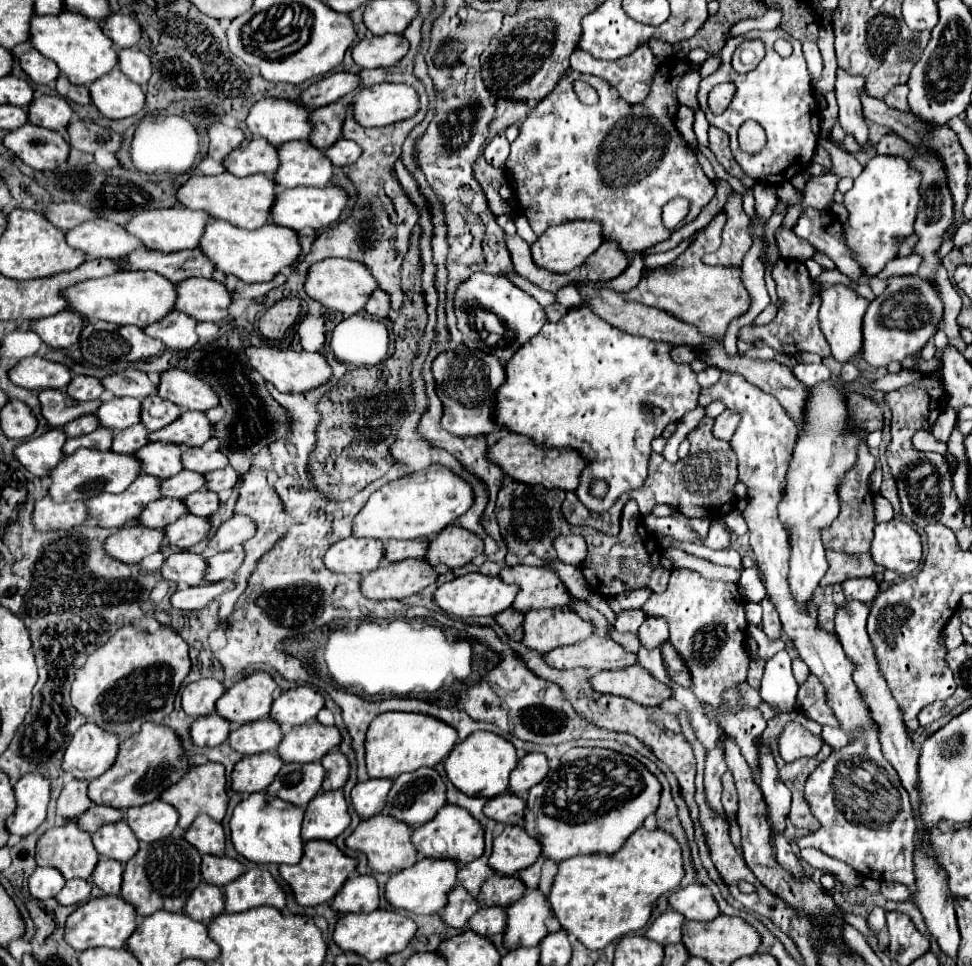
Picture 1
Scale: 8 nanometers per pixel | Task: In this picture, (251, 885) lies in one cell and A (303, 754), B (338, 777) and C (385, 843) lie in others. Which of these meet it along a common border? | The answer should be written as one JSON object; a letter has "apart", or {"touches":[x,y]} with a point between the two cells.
{"A":"apart","B":"apart","C":"apart"}

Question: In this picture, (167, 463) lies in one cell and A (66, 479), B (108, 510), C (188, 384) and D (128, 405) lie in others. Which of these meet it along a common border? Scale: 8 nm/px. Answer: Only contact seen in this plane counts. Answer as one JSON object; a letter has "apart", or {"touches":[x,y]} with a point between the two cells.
{"A":{"touches":[139,460]},"B":{"touches":[151,475]},"C":"apart","D":"apart"}

